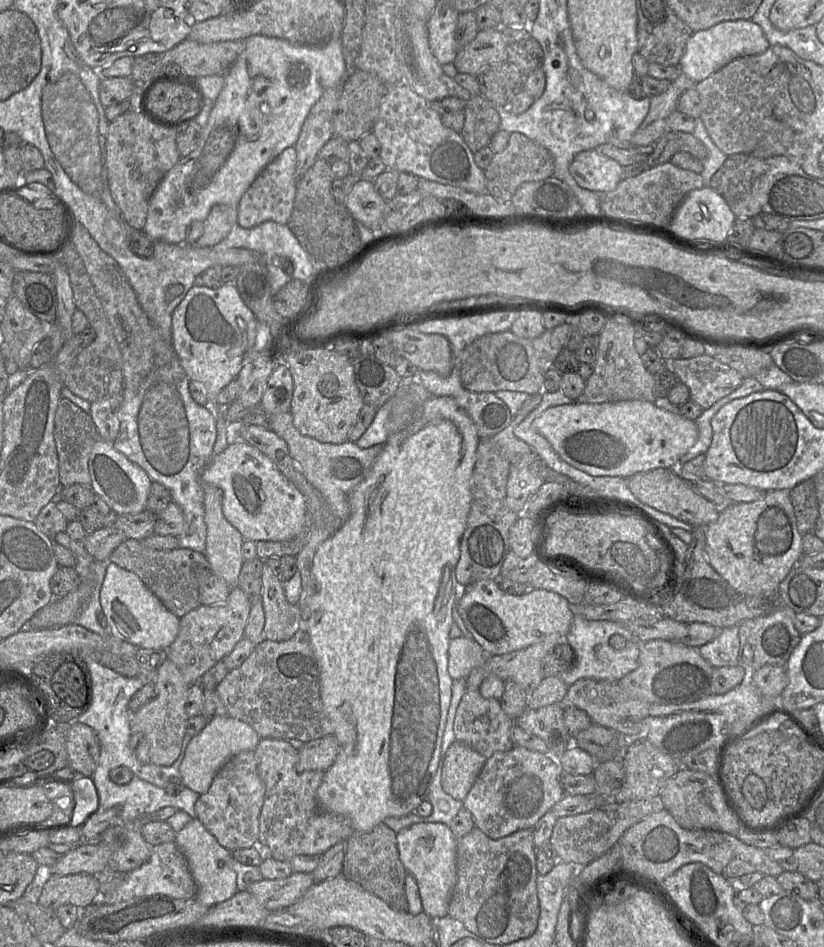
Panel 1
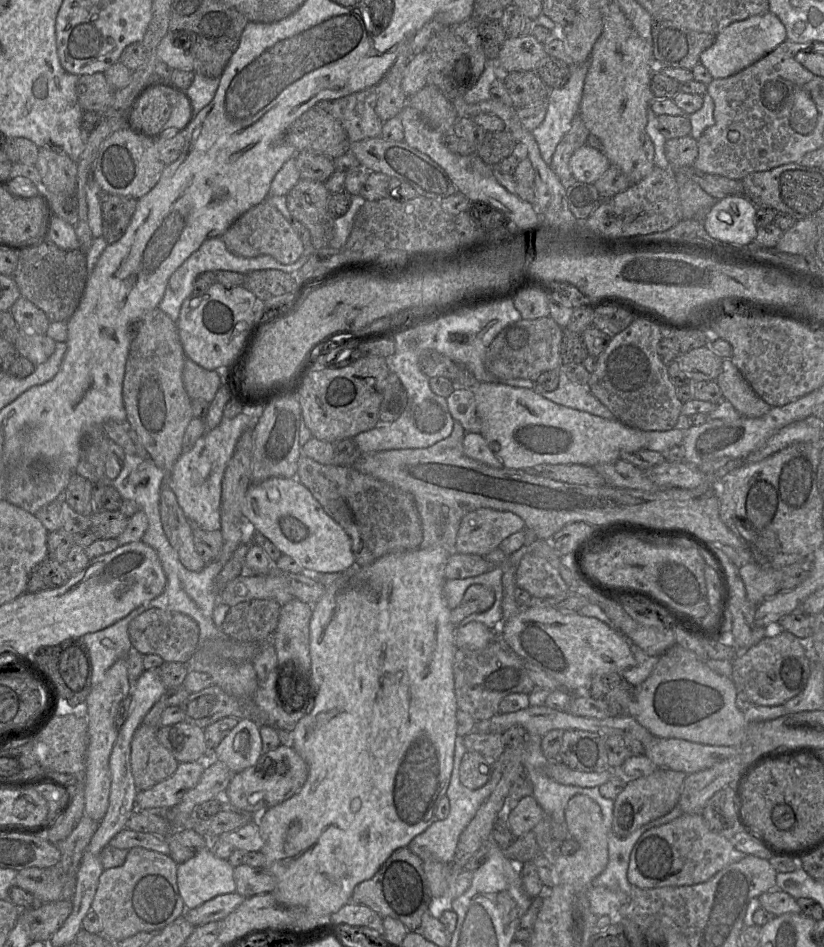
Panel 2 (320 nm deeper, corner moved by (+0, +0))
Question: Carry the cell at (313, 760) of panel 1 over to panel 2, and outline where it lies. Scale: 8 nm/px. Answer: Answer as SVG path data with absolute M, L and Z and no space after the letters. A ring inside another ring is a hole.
M280 744L275 750L262 754L253 766L236 773L226 788L226 795L236 811L251 814L251 821L257 821L258 825L258 816L263 811L296 794L304 786L307 777L308 765L305 760L292 746Z

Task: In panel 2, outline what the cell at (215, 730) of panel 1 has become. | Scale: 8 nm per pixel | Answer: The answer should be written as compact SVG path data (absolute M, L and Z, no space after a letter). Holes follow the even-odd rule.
M240 719L217 746L212 759L224 763L236 774L253 766L261 755L260 727L250 719Z

